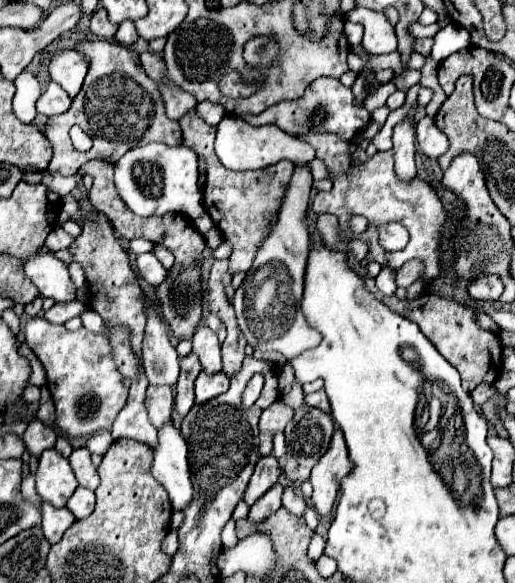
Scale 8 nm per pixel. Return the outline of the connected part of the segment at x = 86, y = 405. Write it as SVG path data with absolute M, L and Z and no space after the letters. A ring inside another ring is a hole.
M40 316L26 322L24 336L46 370L46 386L56 406L54 428L68 438L88 438L100 430L110 430L128 398L124 378L110 356L110 342L102 334L90 334L86 328L70 332L64 326L52 326Z

